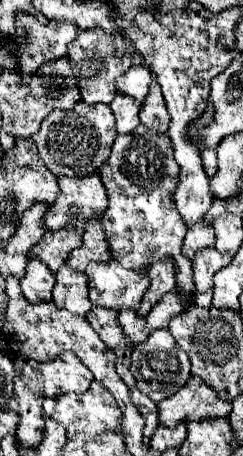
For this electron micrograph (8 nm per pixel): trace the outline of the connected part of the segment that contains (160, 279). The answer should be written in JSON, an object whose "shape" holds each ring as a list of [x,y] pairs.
{"shape":[[[159,260],[157,264],[151,264],[149,268],[149,288],[145,292],[145,296],[141,298],[141,306],[137,310],[137,314],[143,318],[149,314],[149,310],[161,300],[163,294],[167,294],[169,290],[175,288],[175,276],[173,276],[173,260]]]}

